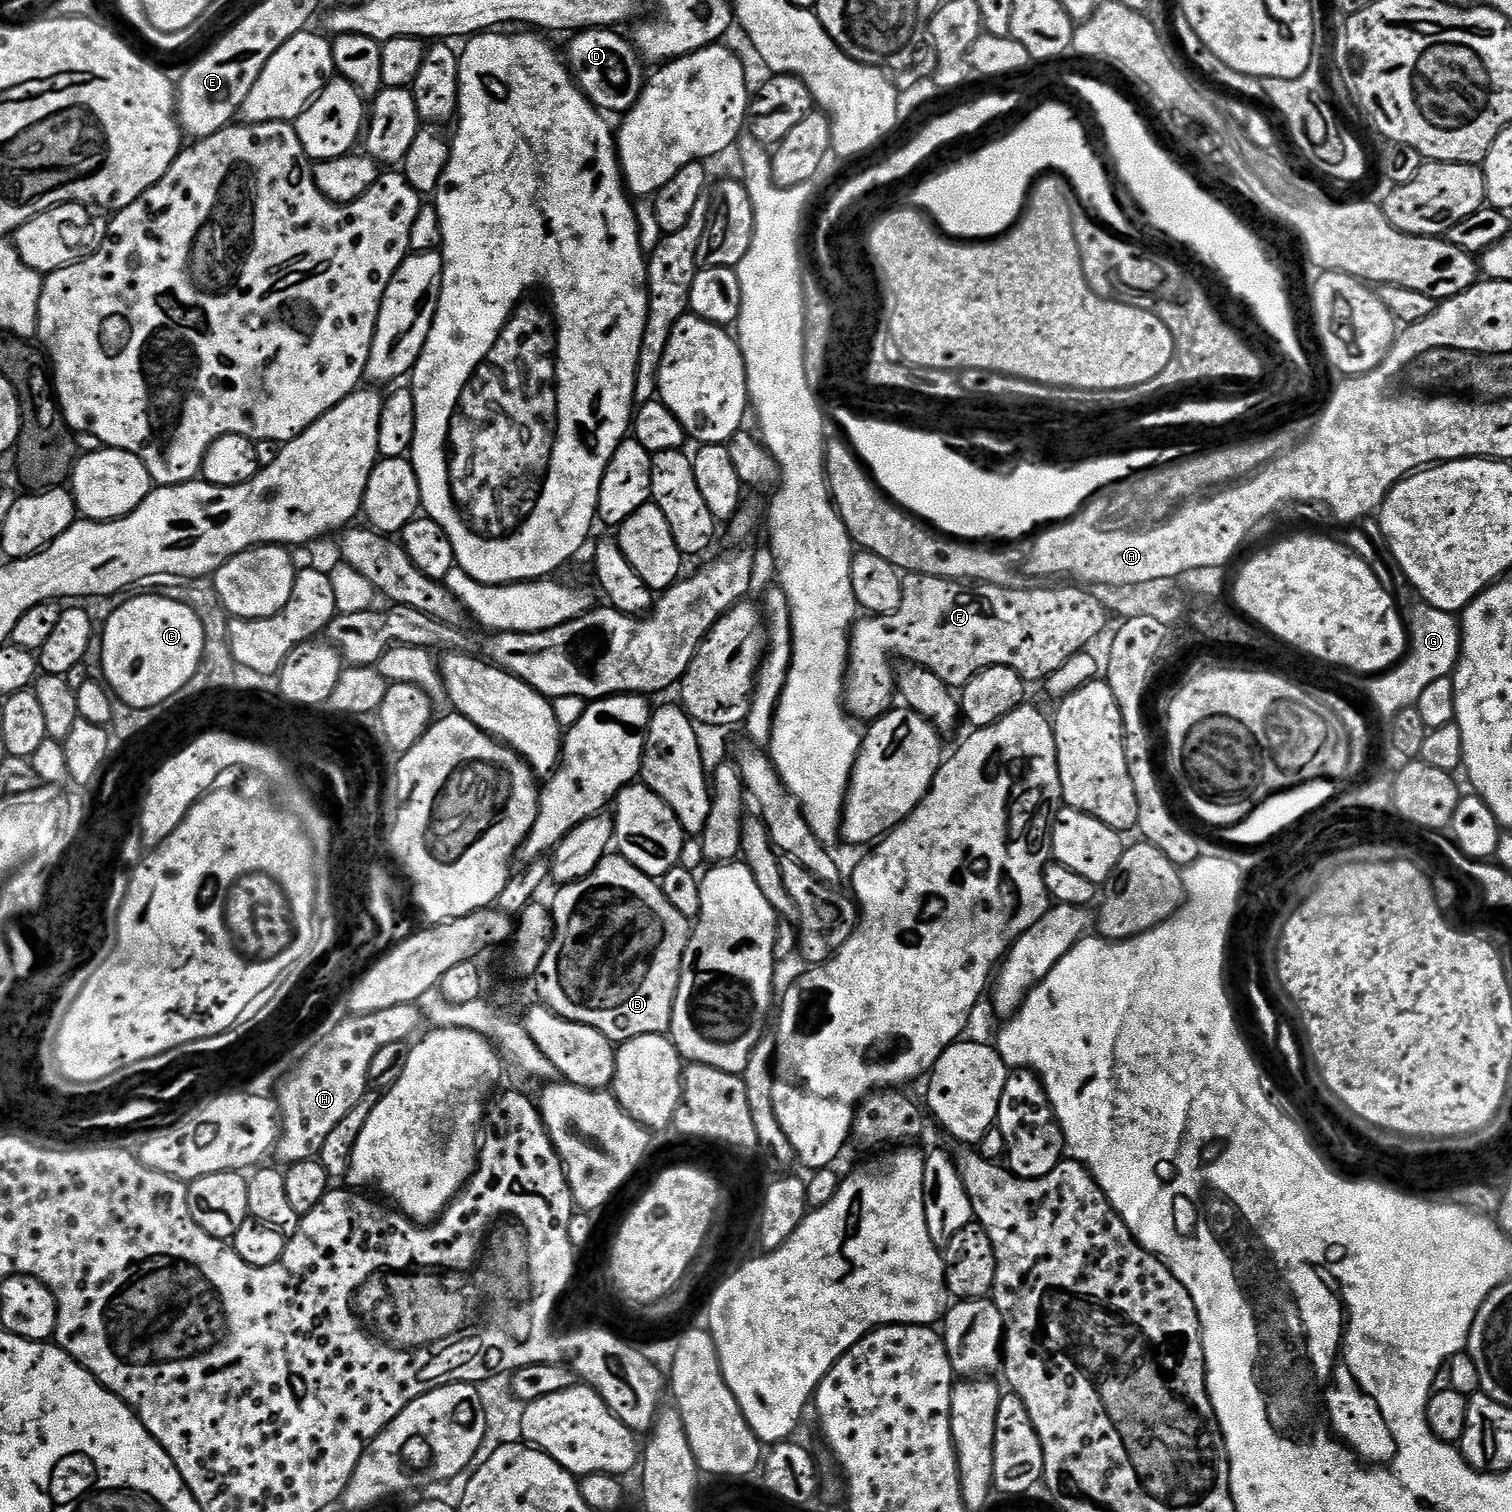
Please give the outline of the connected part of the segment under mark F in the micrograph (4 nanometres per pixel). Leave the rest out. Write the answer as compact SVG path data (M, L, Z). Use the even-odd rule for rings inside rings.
M917 572L905 575L903 581L902 606L898 606L898 610L894 610L894 614L889 616L868 614L857 619L856 623L852 625L852 635L848 638L848 672L844 676L844 707L848 709L849 716L860 722L877 720L879 716L884 715L893 707L892 695L895 697L898 692L898 676L895 671L892 673L892 659L895 656L900 660L908 660L904 662L909 665L925 668L938 674L938 678L942 678L942 682L946 682L953 690L963 689L964 685L970 682L970 678L974 678L974 674L978 674L990 666L1010 666L1010 670L1014 670L1026 682L1032 682L1032 680L1043 682L1048 679L1050 674L1054 674L1054 670L1058 670L1058 666L1063 666L1068 659L1074 658L1074 654L1083 652L1092 646L1088 644L1094 643L1103 634L1104 627L1110 620L1109 611L1084 586L1072 586L1076 588L1031 588L1031 586L1003 588L993 584L971 584L963 580L947 580L941 576L927 576Z

